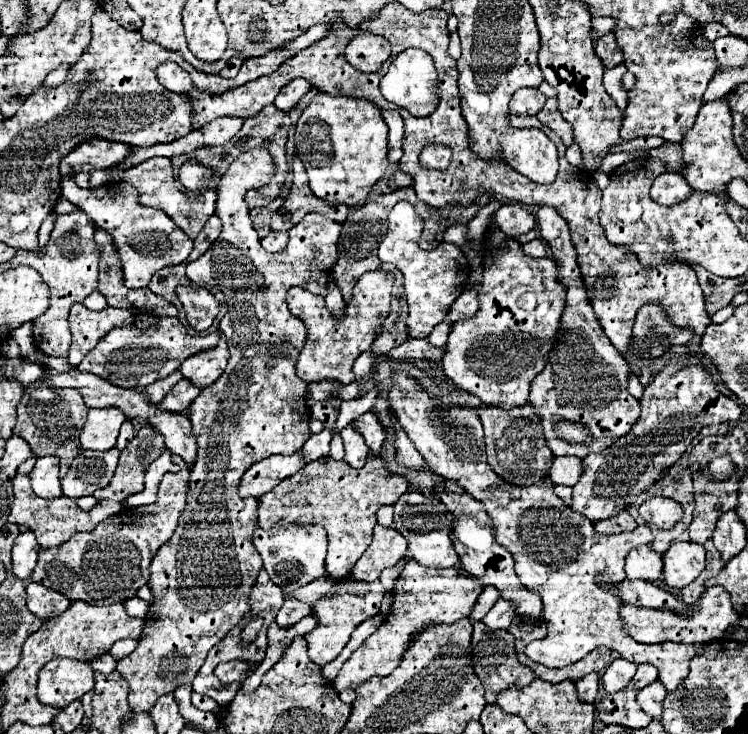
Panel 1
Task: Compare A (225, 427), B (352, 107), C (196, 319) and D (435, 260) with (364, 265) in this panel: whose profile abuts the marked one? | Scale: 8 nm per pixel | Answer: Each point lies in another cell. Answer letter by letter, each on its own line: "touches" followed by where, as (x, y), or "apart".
A: touches (336, 245)
B: touches (360, 205)
C: apart
D: touches (385, 235)

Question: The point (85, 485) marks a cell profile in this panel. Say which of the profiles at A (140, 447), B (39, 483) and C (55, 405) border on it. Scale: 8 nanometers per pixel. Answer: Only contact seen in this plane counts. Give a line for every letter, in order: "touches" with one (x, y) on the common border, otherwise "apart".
A: touches (111, 477)
B: touches (60, 487)
C: touches (71, 464)

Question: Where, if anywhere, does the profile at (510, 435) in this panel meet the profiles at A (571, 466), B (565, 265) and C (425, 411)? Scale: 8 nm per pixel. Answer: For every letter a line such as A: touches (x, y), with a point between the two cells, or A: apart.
A: touches (551, 465)
B: touches (542, 427)
C: touches (489, 464)

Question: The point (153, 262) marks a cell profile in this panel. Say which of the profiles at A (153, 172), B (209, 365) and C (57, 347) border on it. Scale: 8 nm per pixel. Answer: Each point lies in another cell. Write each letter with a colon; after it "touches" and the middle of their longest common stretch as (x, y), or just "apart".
A: touches (156, 208)
B: apart
C: touches (87, 216)

